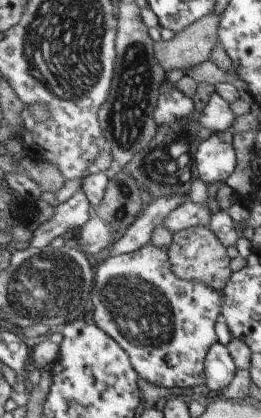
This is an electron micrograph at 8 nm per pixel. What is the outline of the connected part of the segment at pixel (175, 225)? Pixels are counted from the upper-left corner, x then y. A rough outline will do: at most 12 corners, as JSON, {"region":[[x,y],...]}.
{"region":[[184,203],[164,222],[170,231],[210,226],[204,203]]}

